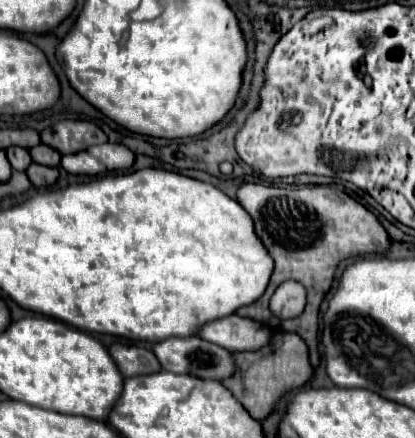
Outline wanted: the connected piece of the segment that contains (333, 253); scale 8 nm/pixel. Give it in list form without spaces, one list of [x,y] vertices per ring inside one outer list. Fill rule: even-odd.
[[[243,184],[237,192],[237,198],[239,204],[251,214],[257,236],[261,236],[263,244],[275,258],[275,270],[265,294],[255,304],[237,310],[237,314],[257,320],[265,326],[269,326],[271,322],[279,322],[281,330],[299,334],[309,346],[311,364],[319,366],[319,308],[333,284],[335,268],[341,260],[351,256],[385,254],[391,246],[389,234],[365,206],[331,186],[277,188],[263,184]],[[285,280],[297,280],[307,288],[307,306],[303,314],[293,320],[275,320],[269,310],[269,298],[275,288]]]

